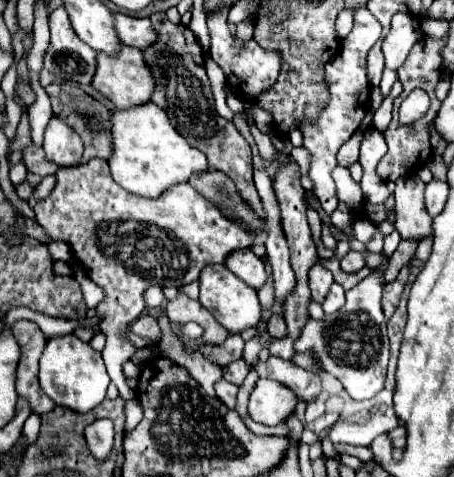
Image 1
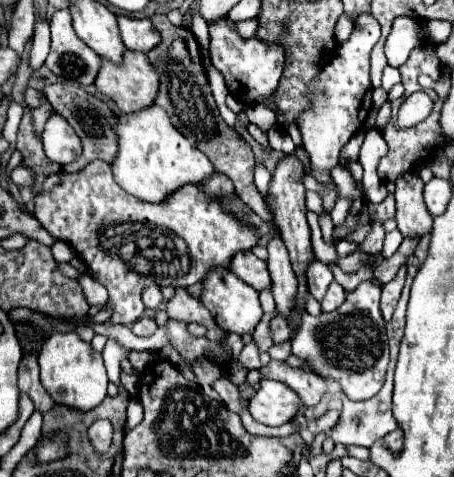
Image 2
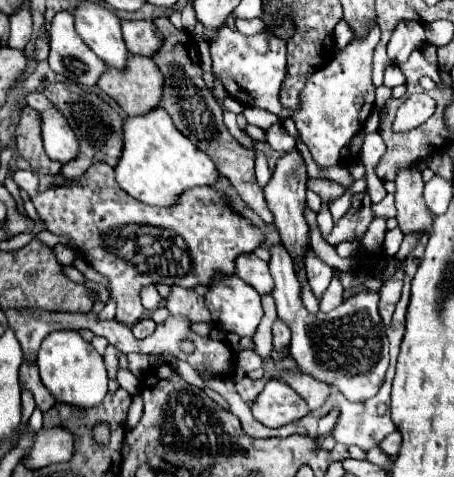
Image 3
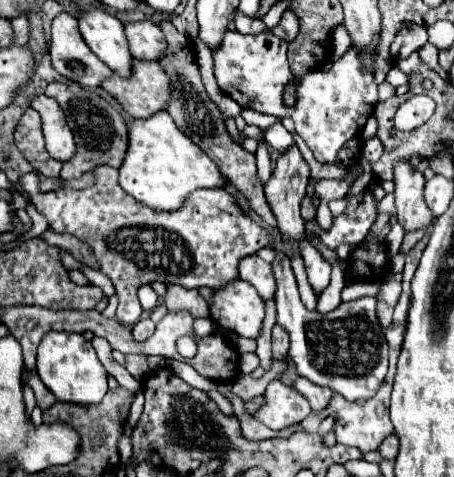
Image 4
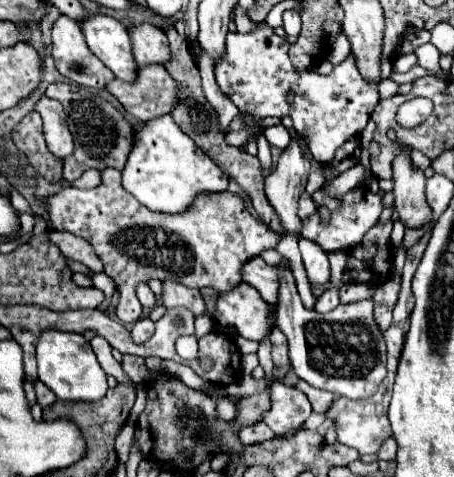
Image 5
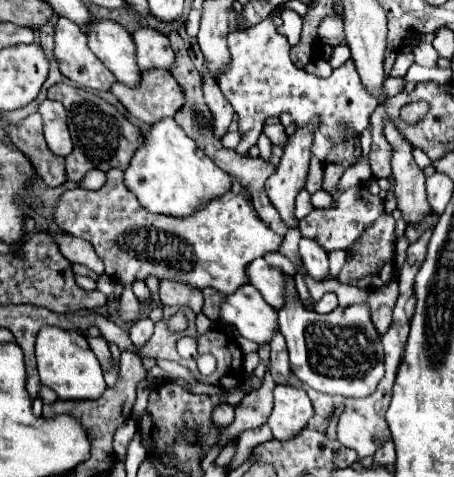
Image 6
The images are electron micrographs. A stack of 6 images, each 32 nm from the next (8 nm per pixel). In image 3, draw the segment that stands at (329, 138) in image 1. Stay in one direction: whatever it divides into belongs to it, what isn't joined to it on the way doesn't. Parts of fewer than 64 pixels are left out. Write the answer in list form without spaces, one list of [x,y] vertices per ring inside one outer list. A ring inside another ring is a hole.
[[[378,24],[368,28],[368,36],[352,38],[340,54],[322,70],[312,74],[302,92],[302,108],[294,112],[299,136],[308,146],[314,162],[320,168],[330,168],[340,162],[340,150],[364,128],[368,114],[374,108],[372,86],[372,50],[380,40]]]

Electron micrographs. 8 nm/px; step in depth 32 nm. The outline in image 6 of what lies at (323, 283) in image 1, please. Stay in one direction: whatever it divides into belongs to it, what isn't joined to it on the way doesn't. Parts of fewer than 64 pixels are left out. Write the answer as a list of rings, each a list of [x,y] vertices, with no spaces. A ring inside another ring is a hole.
[[[302,238],[300,256],[302,256],[308,276],[314,278],[316,282],[324,282],[326,274],[328,274],[328,252],[324,252],[324,248],[320,248],[320,244],[316,244],[316,240]]]

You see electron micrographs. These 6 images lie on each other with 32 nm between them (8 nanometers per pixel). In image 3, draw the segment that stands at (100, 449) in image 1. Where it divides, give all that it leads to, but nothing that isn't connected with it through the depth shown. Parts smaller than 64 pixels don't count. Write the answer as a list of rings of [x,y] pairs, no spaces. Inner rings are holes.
[[[98,424],[94,430],[92,430],[92,436],[96,440],[96,444],[100,444],[100,448],[104,448],[110,440],[110,428],[108,424]]]

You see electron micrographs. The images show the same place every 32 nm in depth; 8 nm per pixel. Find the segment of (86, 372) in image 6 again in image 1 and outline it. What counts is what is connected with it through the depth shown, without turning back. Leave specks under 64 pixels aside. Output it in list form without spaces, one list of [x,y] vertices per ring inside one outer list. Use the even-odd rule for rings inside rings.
[[[74,334],[48,340],[48,346],[44,348],[42,358],[40,358],[38,380],[40,380],[42,390],[46,392],[50,400],[54,400],[54,404],[70,408],[80,414],[94,410],[104,400],[106,388],[110,384],[110,376],[106,372],[100,352],[96,352],[90,344],[82,342]]]

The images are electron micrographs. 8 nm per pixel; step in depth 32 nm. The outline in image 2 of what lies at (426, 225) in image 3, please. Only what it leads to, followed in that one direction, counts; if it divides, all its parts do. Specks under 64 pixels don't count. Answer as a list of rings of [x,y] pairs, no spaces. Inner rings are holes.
[[[406,172],[396,180],[396,224],[404,238],[420,238],[432,232],[432,216],[422,198],[424,182],[418,172]]]

